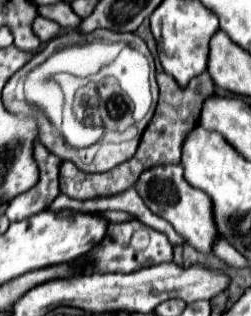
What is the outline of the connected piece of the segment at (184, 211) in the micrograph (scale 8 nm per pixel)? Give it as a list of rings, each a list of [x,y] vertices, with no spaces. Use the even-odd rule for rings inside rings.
[[[161,164],[157,168],[149,168],[149,170],[141,172],[141,176],[135,184],[135,190],[137,190],[137,194],[141,194],[147,208],[153,214],[165,218],[169,224],[173,224],[177,234],[181,234],[193,248],[197,248],[199,252],[211,254],[213,238],[217,236],[215,222],[213,222],[213,204],[205,192],[201,192],[185,182],[181,164]]]

